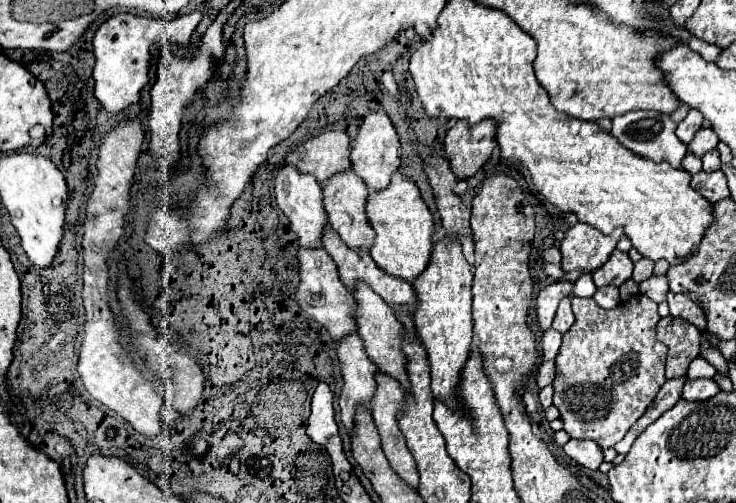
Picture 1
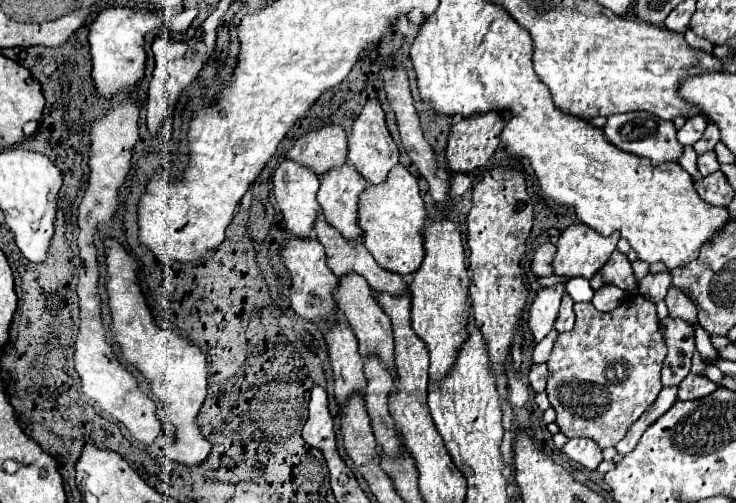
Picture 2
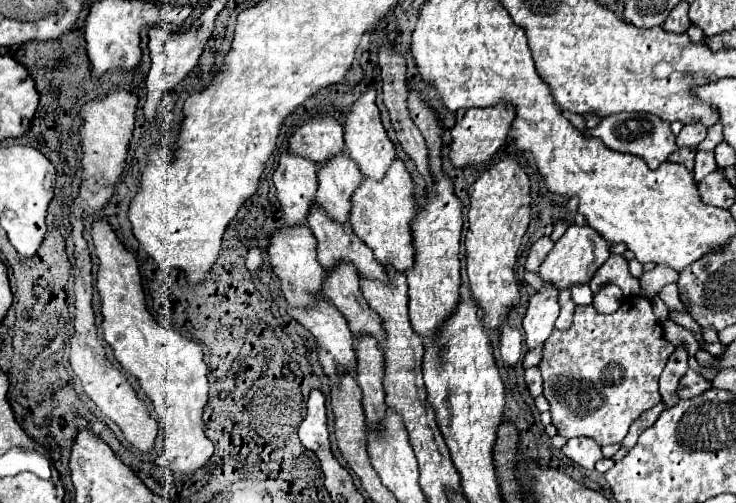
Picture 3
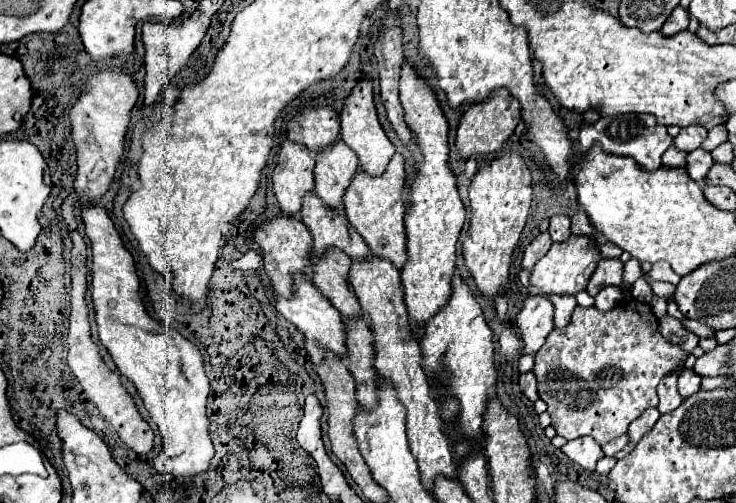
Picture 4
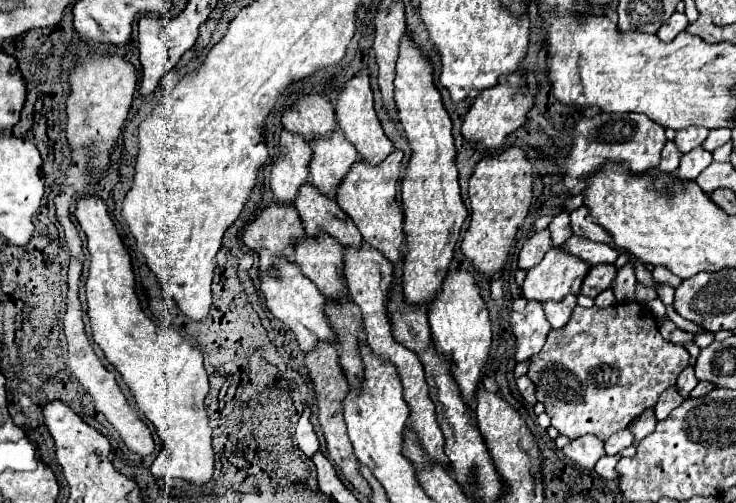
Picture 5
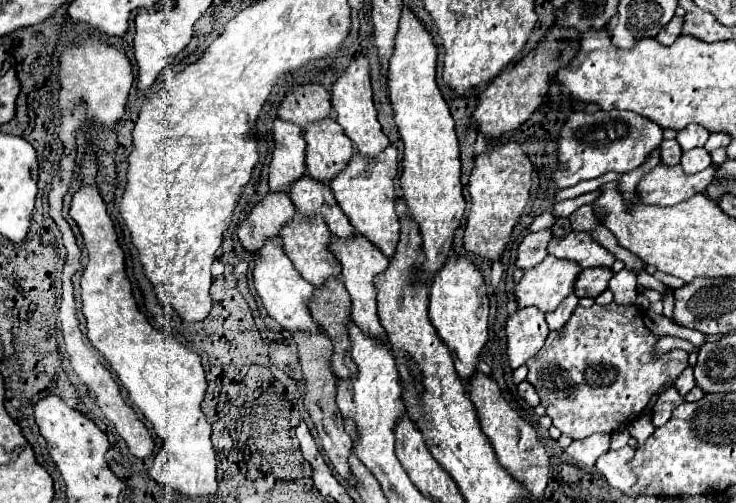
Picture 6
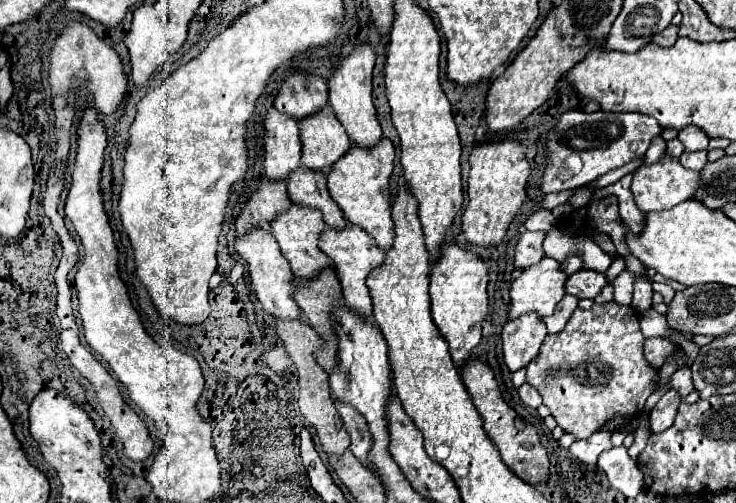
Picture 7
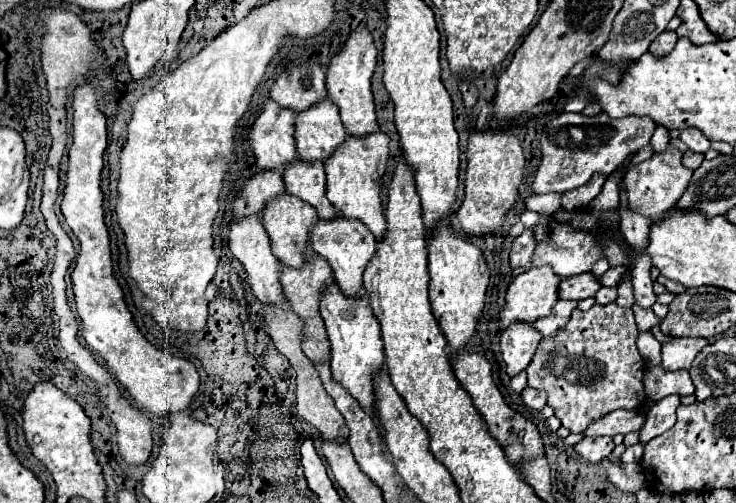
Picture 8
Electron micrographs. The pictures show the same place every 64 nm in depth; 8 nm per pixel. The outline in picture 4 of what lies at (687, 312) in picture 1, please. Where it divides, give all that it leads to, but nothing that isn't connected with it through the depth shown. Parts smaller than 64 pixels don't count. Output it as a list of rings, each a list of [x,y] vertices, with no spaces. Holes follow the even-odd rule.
[[[650,284],[652,286],[652,290],[654,290],[654,294],[656,296],[660,296],[660,298],[664,298],[664,300],[674,300],[674,292],[676,292],[676,286],[672,286],[672,284]]]

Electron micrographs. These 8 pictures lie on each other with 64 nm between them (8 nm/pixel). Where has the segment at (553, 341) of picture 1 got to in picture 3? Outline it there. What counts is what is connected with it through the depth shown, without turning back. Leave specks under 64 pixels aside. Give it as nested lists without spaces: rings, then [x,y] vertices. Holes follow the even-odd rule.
[[[544,344],[536,346],[534,350],[530,350],[526,356],[524,356],[524,368],[530,368],[530,366],[538,366],[540,360],[542,360],[542,350],[544,350]]]

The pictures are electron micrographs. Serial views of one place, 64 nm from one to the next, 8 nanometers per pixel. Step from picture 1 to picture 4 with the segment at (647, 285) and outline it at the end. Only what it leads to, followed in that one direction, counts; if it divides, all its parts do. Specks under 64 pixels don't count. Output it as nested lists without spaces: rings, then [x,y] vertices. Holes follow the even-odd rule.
[[[656,262],[652,266],[652,270],[648,272],[648,278],[654,282],[670,282],[670,284],[678,284],[680,276],[676,272],[672,272],[668,262]]]

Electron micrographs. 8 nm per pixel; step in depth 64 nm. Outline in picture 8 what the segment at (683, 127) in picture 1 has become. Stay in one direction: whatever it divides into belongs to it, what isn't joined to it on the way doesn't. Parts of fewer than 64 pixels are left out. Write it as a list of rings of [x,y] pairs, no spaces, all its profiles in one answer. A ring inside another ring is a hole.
[[[686,128],[680,132],[680,140],[692,150],[692,152],[706,152],[710,148],[710,140],[696,128]]]

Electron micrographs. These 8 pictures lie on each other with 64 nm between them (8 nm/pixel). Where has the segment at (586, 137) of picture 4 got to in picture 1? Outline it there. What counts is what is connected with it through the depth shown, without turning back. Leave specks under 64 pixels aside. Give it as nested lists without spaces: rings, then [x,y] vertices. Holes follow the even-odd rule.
[[[636,110],[636,112],[616,116],[612,120],[610,134],[614,138],[618,138],[620,144],[624,144],[628,150],[632,150],[632,152],[636,152],[636,154],[640,154],[640,156],[644,156],[648,160],[670,162],[674,168],[682,168],[682,160],[686,156],[688,146],[678,140],[674,130],[676,130],[676,124],[670,120],[668,114],[652,112],[652,110]]]

